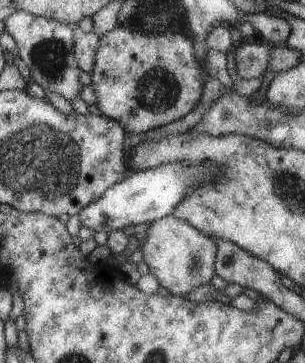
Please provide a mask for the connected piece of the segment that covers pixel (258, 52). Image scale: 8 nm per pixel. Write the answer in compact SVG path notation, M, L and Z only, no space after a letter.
M240 43L235 54L237 72L246 79L263 75L267 71L272 48L271 44Z

